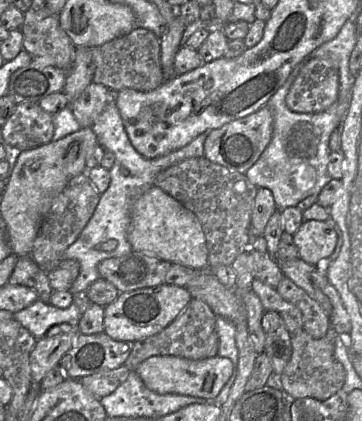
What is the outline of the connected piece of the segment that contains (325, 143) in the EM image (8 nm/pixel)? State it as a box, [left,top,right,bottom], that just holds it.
[245,57,344,211]

